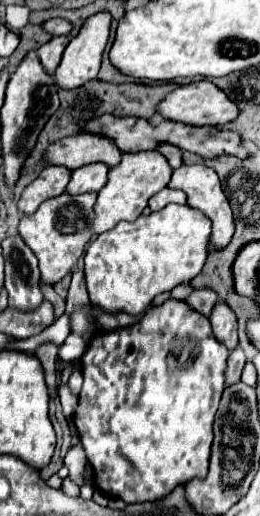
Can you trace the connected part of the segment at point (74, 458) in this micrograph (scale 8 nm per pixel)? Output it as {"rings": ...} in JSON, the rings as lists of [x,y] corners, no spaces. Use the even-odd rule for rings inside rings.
{"rings":[[[81,444],[72,447],[67,453],[63,462],[69,470],[69,478],[79,486],[93,484],[93,478],[89,482],[83,478],[87,460]]]}

